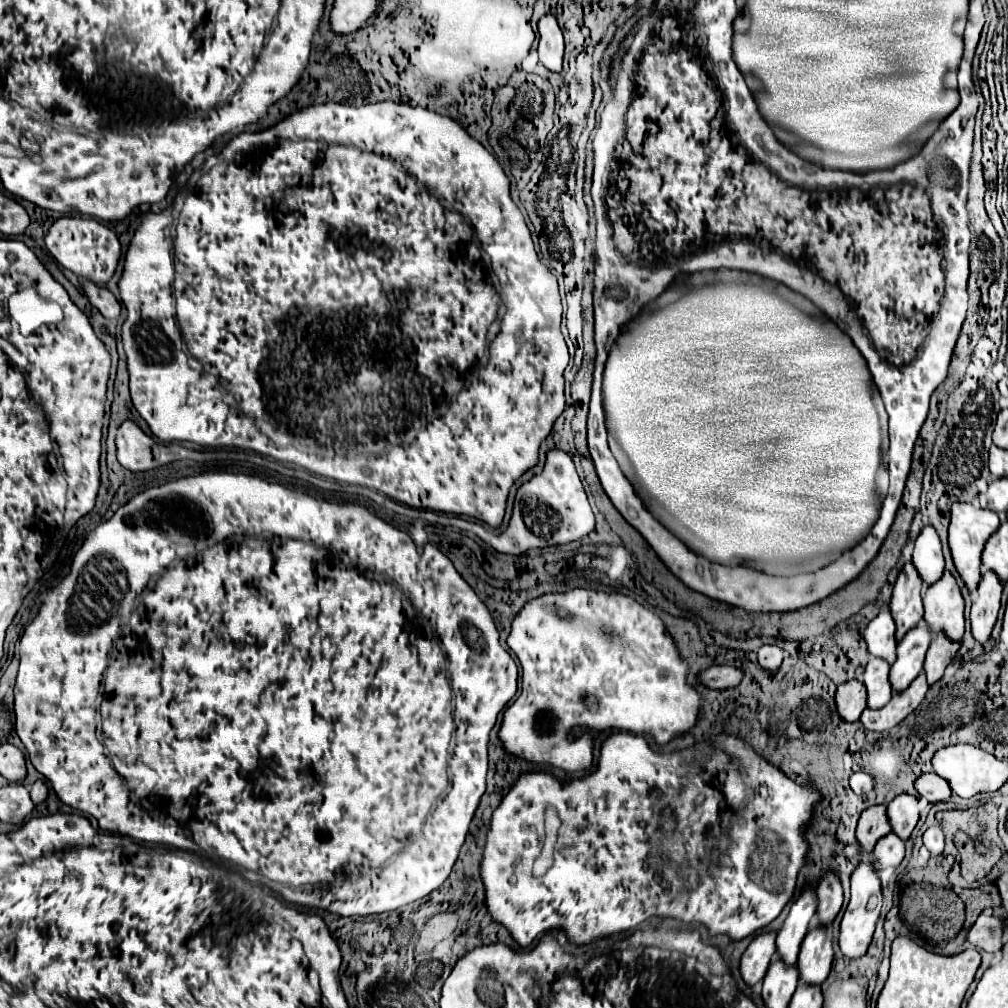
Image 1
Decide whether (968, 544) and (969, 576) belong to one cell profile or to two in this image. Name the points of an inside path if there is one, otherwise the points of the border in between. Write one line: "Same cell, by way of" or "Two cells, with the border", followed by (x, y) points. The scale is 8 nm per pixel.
Same cell, by way of (973, 560)

